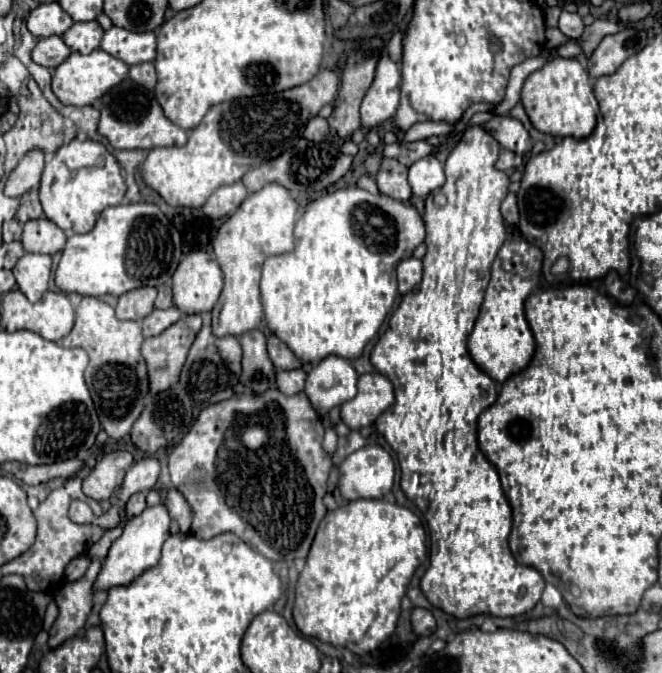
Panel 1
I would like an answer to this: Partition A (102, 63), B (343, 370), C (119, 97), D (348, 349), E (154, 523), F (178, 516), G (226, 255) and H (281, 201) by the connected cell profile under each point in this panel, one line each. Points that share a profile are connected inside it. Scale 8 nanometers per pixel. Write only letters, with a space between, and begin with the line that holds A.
A
B
C
D
E
F
G H

